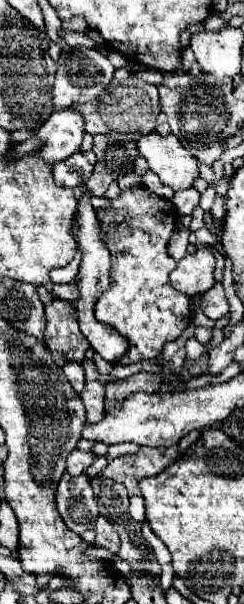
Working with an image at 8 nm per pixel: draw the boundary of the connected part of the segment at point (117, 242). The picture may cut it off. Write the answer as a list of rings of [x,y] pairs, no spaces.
[[[132,187],[122,191],[110,209],[98,209],[98,217],[110,231],[104,235],[104,243],[112,253],[112,267],[110,287],[96,301],[94,315],[100,323],[114,327],[128,339],[128,351],[112,365],[154,361],[168,341],[180,337],[192,315],[190,299],[168,283],[168,275],[176,267],[176,261],[168,255],[168,239],[176,223],[174,205],[146,187]]]

